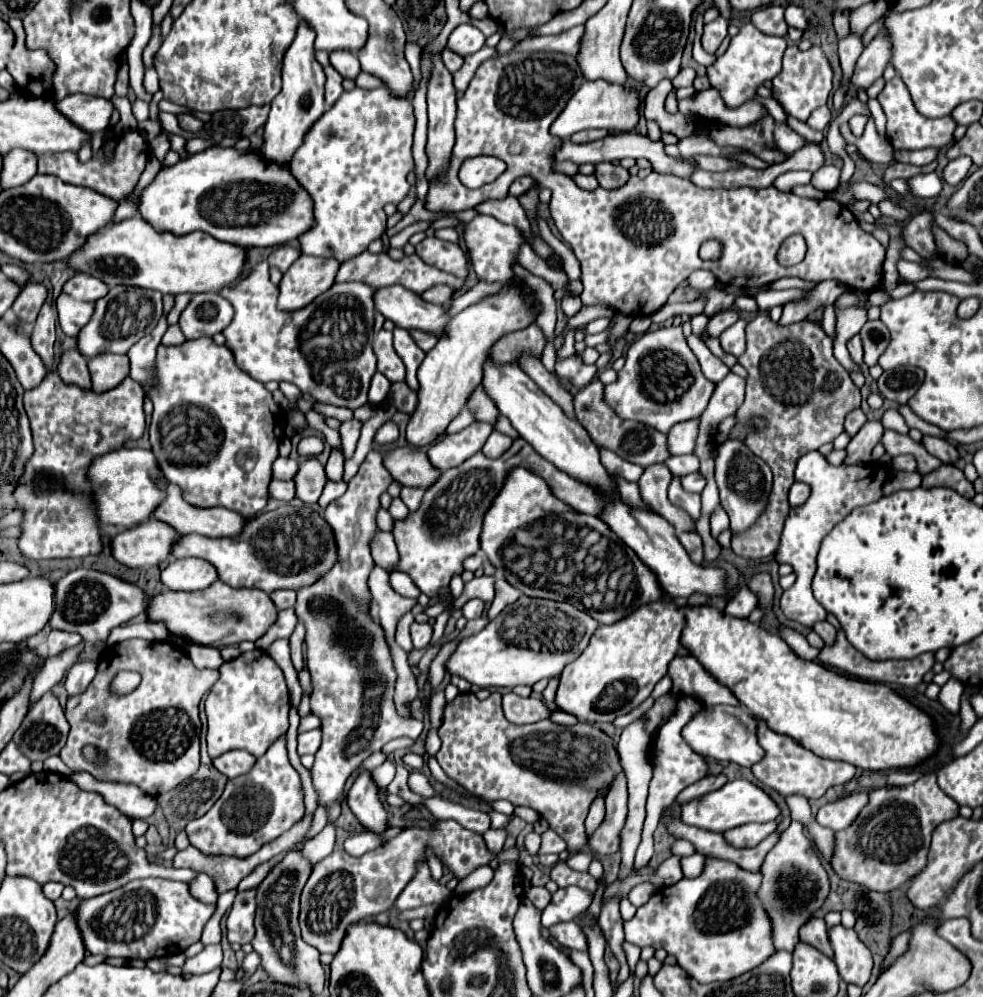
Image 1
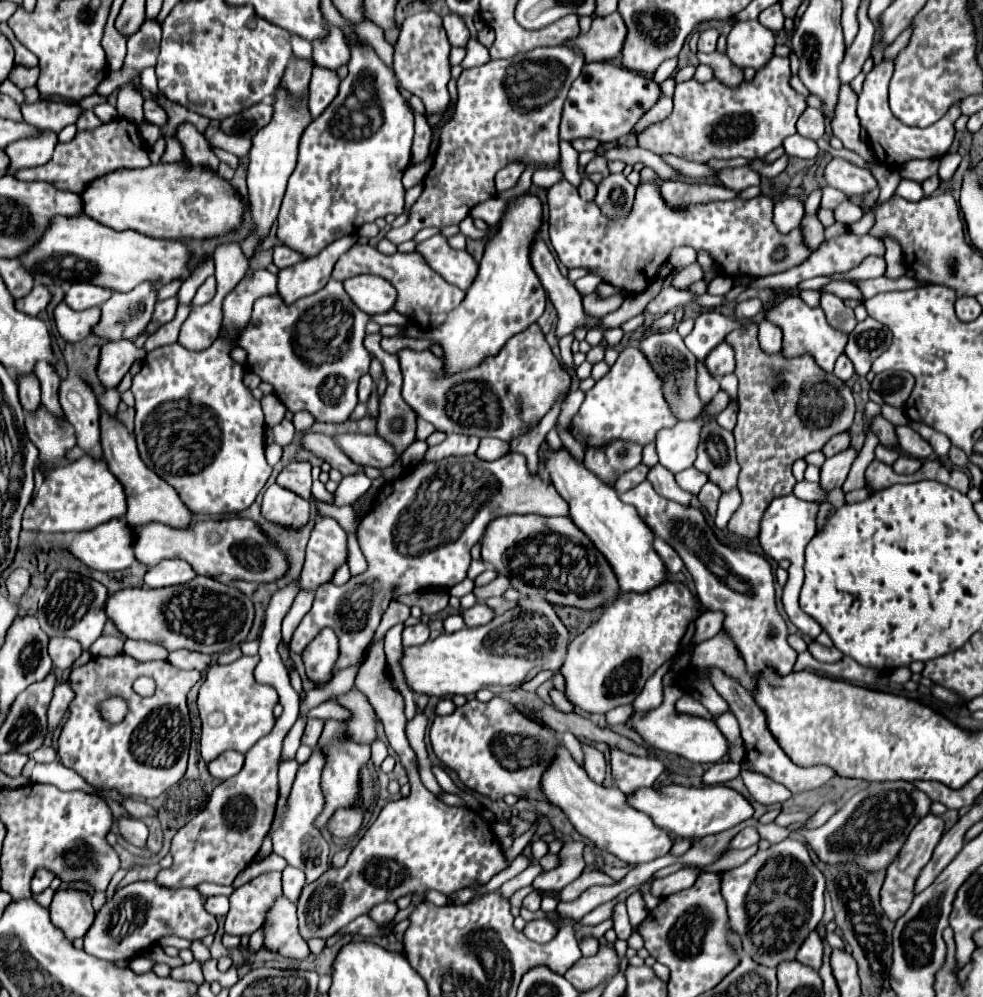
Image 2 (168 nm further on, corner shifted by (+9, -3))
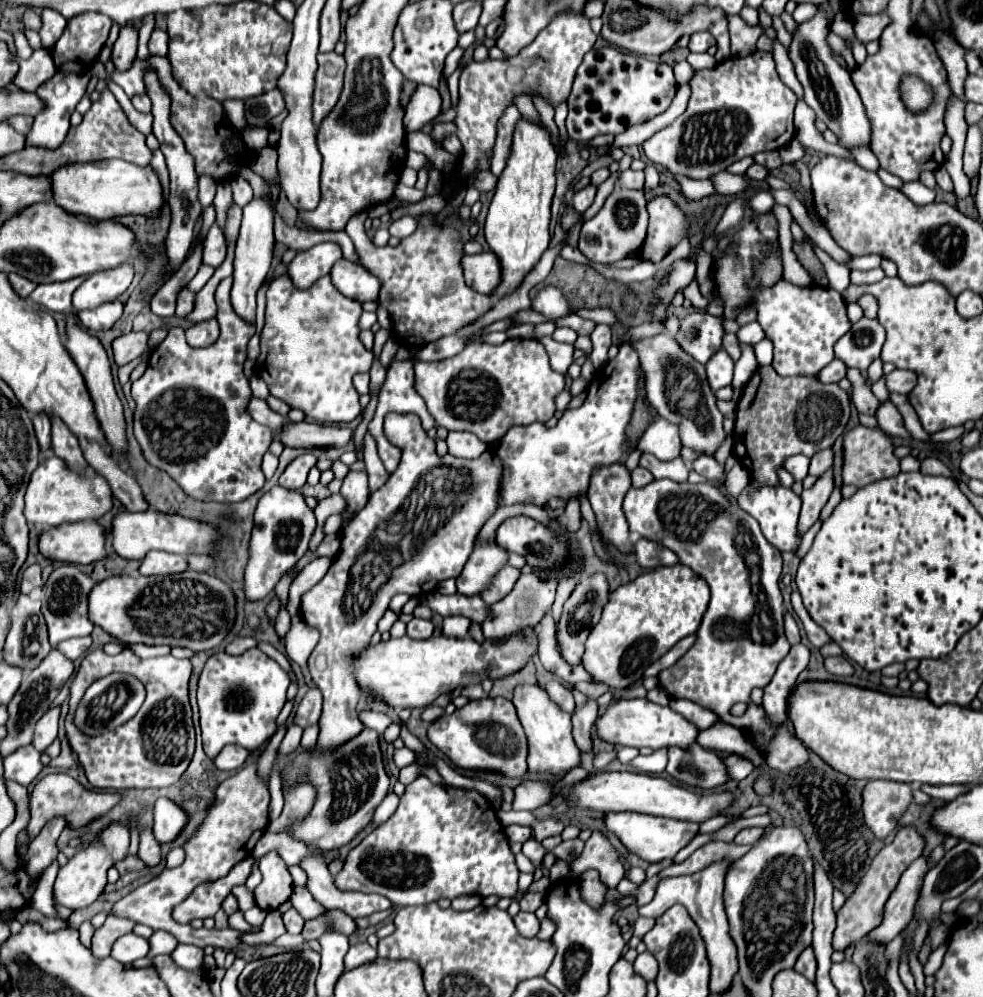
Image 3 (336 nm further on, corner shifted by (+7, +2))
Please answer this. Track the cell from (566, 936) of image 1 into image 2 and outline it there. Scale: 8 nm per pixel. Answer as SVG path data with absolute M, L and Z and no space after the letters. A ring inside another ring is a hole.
M542 918L542 920L530 920L530 922L526 922L526 926L524 926L522 932L524 932L524 936L530 938L530 940L540 942L540 944L546 944L548 940L552 940L552 938L556 936L558 930L552 926L550 920Z

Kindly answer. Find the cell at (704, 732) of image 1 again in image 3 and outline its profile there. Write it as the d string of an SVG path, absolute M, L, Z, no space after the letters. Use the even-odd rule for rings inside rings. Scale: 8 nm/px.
M626 699L610 705L606 713L598 721L598 735L604 741L610 741L614 745L630 745L630 747L652 747L652 749L666 749L666 747L684 747L690 749L690 745L696 743L700 729L682 717L680 713L672 711L668 705L656 705L650 699Z

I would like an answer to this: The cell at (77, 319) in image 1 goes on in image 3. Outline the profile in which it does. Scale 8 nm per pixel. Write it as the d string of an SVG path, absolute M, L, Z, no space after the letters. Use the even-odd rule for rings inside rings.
M114 299L114 301L108 301L104 305L96 307L96 309L90 309L90 311L78 311L78 319L88 331L110 329L122 315L122 307L124 305L118 299Z

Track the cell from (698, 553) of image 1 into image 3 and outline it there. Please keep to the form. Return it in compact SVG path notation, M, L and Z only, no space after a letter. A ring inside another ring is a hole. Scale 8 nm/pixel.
M638 539L634 545L634 555L636 555L636 561L648 569L678 563L678 557L670 549L650 539Z

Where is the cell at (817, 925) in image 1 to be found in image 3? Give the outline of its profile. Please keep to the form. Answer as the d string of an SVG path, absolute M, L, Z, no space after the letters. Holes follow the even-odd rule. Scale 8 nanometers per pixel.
M808 947L808 949L798 957L794 969L796 969L798 973L802 973L806 979L814 981L814 973L816 973L816 957L814 957L814 949L812 949L812 947Z

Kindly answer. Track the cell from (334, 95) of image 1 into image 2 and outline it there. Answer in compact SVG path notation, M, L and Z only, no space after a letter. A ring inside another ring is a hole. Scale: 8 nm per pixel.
M314 66L310 88L308 88L308 110L312 118L318 118L328 108L328 104L336 98L338 84L340 78L336 70Z

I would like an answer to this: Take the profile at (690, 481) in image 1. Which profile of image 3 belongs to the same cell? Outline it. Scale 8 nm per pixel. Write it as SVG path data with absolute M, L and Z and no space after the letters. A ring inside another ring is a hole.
M706 455L698 457L696 461L692 461L690 467L692 467L692 471L696 471L698 475L702 475L708 481L716 481L724 473L724 467L714 457L706 457Z

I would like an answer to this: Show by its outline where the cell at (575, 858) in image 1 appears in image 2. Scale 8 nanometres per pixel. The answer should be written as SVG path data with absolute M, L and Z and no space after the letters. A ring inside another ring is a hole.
M566 732L562 735L562 742L564 746L569 750L572 757L582 766L584 767L584 753L581 747L581 744L577 740L577 738L570 732Z

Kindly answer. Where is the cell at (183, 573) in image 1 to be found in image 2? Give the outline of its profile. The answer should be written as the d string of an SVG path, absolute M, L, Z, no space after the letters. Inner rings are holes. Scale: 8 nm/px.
M162 560L154 568L150 568L144 576L144 584L148 588L162 588L174 584L186 584L194 578L192 566L184 560Z

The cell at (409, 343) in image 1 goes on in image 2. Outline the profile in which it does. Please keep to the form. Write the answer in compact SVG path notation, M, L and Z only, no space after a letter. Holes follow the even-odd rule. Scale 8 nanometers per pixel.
M538 324L510 338L498 356L482 360L478 368L458 372L458 376L438 376L438 372L442 372L442 358L432 352L402 350L398 358L404 374L404 400L422 420L446 434L492 436L510 442L540 422L556 400L570 390L570 374L552 354Z

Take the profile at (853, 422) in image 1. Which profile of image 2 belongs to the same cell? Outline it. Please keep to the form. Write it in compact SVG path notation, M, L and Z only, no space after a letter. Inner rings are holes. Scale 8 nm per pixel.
M842 432L840 436L834 436L834 438L828 440L828 444L822 448L822 454L826 458L832 458L838 452L844 452L848 446L850 446L850 436L848 436L848 432Z

